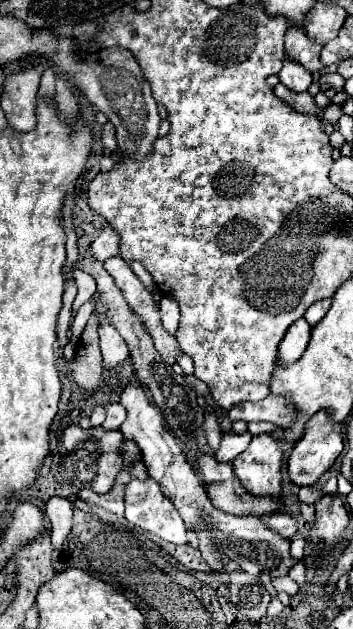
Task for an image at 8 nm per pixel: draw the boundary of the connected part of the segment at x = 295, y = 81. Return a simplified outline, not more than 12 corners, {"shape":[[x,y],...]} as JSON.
{"shape":[[290,58],[278,78],[292,92],[308,92],[312,74]]}

